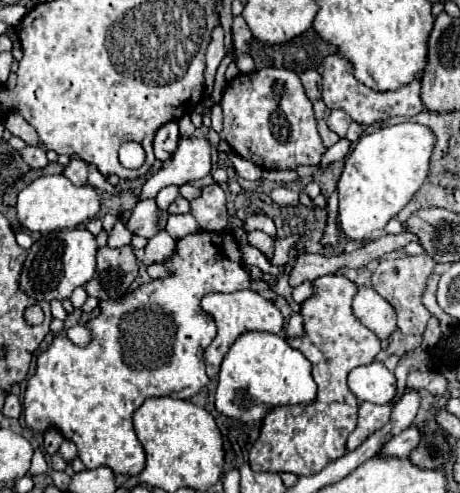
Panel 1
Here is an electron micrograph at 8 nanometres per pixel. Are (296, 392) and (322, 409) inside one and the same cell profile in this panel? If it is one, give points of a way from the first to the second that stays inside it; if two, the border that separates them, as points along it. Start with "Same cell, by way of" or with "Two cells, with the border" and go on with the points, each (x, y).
Two cells, with the border (266, 418), (271, 410), (279, 406), (307, 405), (316, 402), (318, 386), (312, 375), (311, 361), (307, 360), (303, 354)

